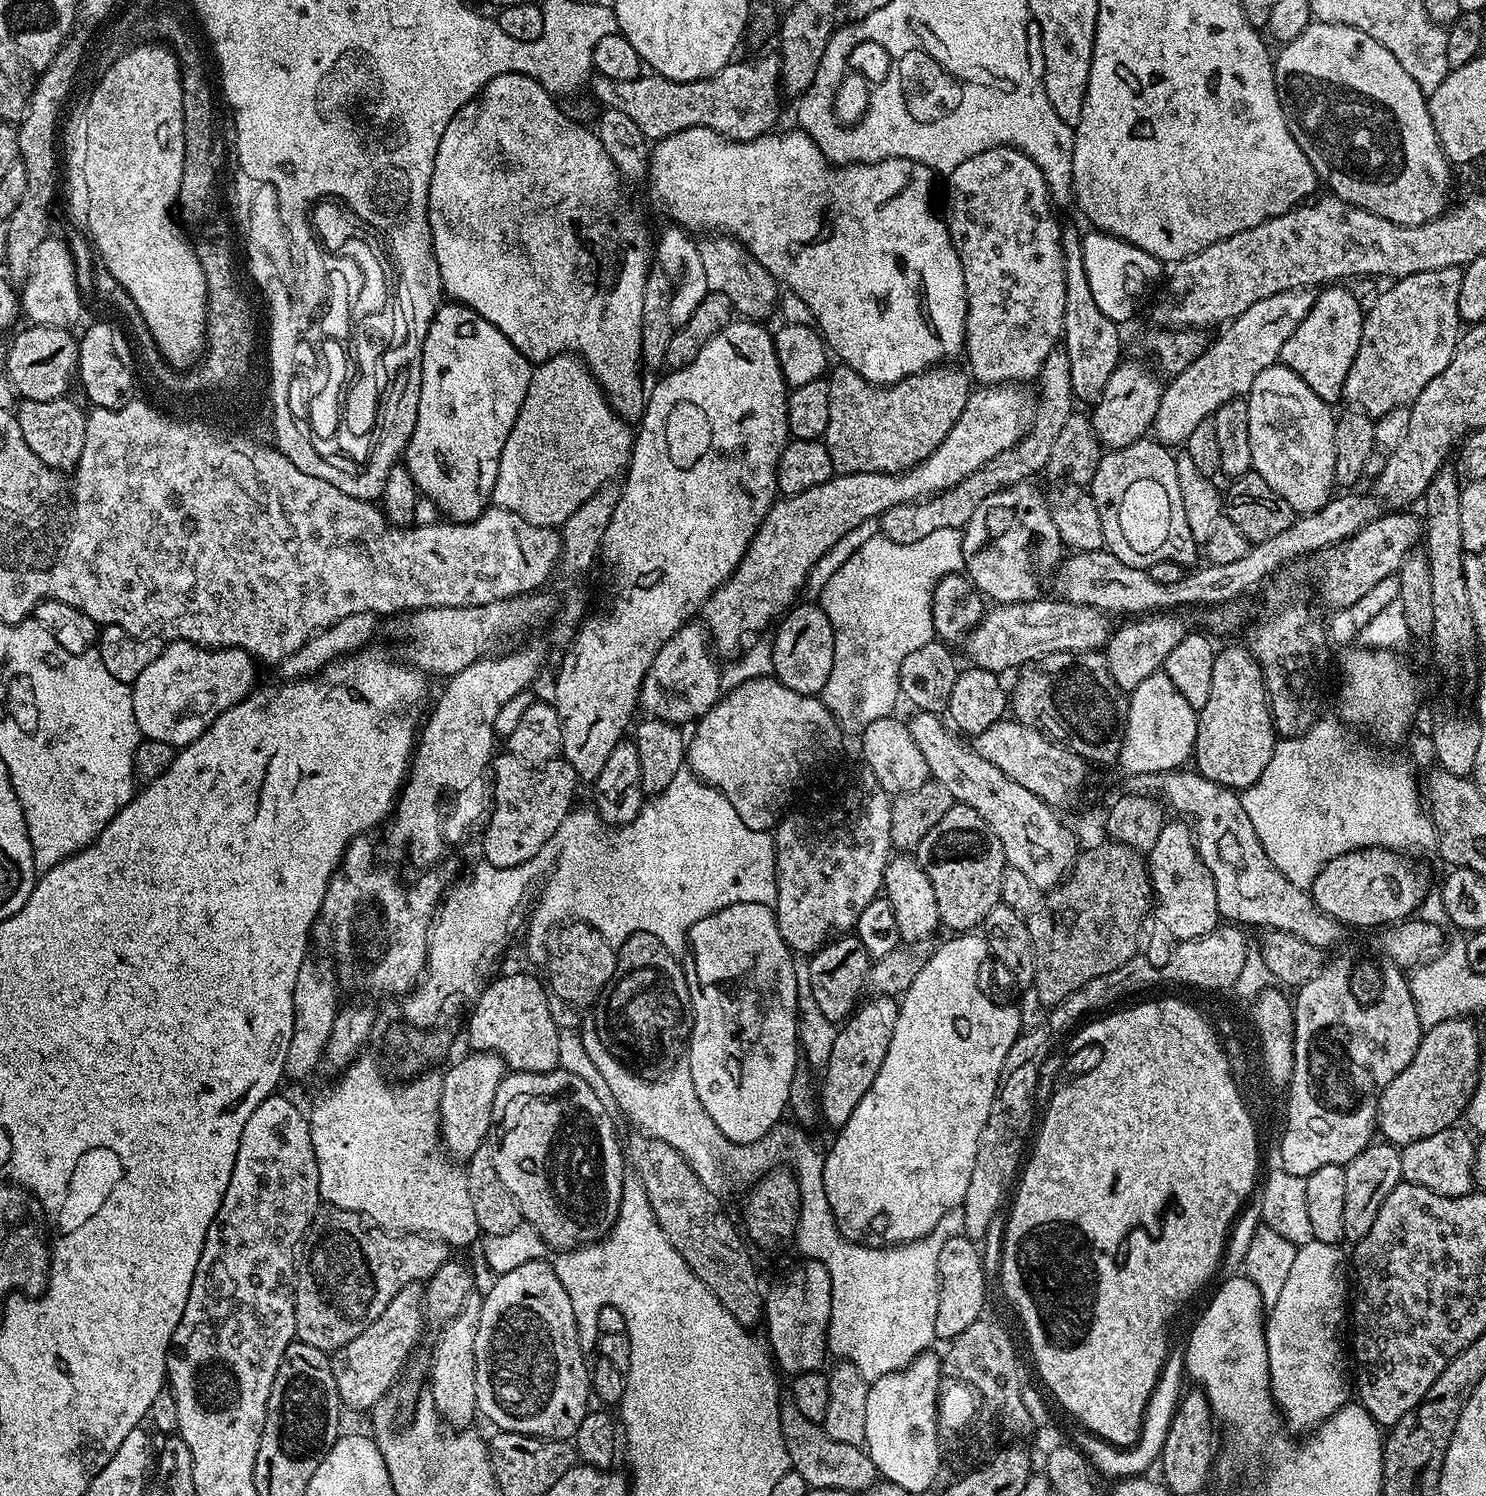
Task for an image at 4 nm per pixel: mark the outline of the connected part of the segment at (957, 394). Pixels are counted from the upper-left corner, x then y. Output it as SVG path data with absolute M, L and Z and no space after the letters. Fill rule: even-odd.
M847 366L833 367L830 375L827 377L830 386L830 422L826 422L826 430L822 437L828 453L832 459L833 469L837 473L846 472L905 472L907 468L913 468L914 465L922 463L926 458L930 458L930 454L934 454L934 450L938 450L938 446L942 442L942 438L946 438L946 434L950 434L950 430L954 426L954 422L958 422L958 418L962 414L962 410L966 410L966 402L970 391L970 376L963 367L960 368L944 368L948 366L937 366L927 368L925 372L919 376L908 376L905 380L900 380L897 384L871 384L866 378L862 378L859 373Z

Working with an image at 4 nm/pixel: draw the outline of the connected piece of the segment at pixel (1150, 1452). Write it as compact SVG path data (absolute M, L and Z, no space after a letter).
M1173 1347L1169 1351L1167 1360L1164 1361L1164 1368L1160 1372L1158 1382L1152 1391L1152 1397L1148 1399L1148 1408L1144 1411L1144 1426L1140 1429L1140 1438L1135 1444L1131 1445L1120 1456L1120 1464L1108 1464L1108 1451L1110 1445L1108 1441L1099 1438L1088 1438L1085 1444L1082 1444L1084 1455L1090 1458L1091 1467L1097 1473L1099 1471L1104 1476L1112 1476L1111 1478L1123 1478L1126 1476L1138 1476L1147 1473L1148 1467L1157 1463L1159 1454L1163 1449L1163 1443L1166 1442L1167 1431L1170 1430L1171 1420L1174 1418L1177 1404L1182 1397L1182 1387L1180 1383L1186 1380L1184 1370L1184 1349L1183 1347Z

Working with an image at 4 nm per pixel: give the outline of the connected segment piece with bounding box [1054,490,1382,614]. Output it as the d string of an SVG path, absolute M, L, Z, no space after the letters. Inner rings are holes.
M1348 490L1343 494L1333 495L1328 505L1316 512L1297 515L1296 521L1286 526L1286 530L1266 538L1266 542L1251 545L1243 558L1223 566L1205 563L1204 568L1197 567L1192 570L1197 572L1189 571L1182 578L1178 578L1178 582L1165 584L1154 582L1148 571L1122 562L1113 552L1072 552L1069 560L1067 557L1054 573L1055 595L1072 604L1085 604L1109 614L1156 614L1161 610L1178 610L1182 604L1228 604L1237 601L1238 596L1250 591L1255 584L1262 583L1267 576L1274 575L1290 560L1298 556L1306 558L1318 550L1342 543L1346 538L1358 534L1358 530L1362 530L1370 522L1377 520L1381 514L1382 508L1375 495L1359 496L1356 490Z

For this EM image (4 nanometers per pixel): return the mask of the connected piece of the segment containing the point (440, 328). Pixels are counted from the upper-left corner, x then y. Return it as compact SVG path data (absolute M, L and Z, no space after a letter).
M444 302L436 309L434 318L426 330L426 338L422 346L422 378L418 381L418 391L416 392L416 421L414 430L408 437L408 444L404 448L402 463L408 467L408 472L414 478L417 489L427 499L433 500L436 503L437 513L444 515L445 512L448 515L445 517L449 521L469 524L470 521L478 519L484 513L484 509L489 507L494 482L498 476L498 462L502 454L502 446L518 418L518 410L522 410L522 402L526 398L526 390L530 386L532 369L533 365L530 361L506 339L502 330L498 330L493 324L486 322L486 318L479 316L473 308L468 308L465 304Z

